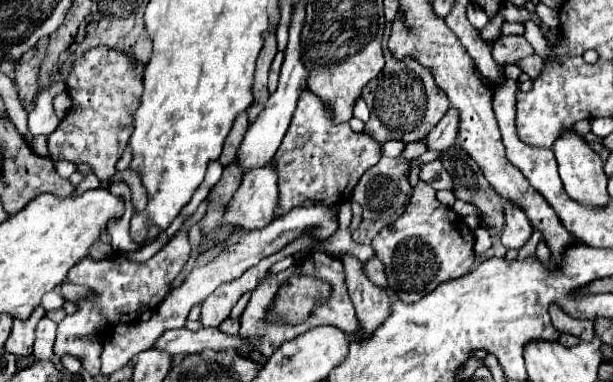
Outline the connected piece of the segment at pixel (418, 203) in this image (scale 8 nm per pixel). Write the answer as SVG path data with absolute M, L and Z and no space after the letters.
M419 181L405 213L377 233L373 249L385 263L389 289L393 289L403 303L415 303L441 283L459 279L471 271L475 261L473 243L473 231L463 223L463 219L451 207L437 201L431 185Z

